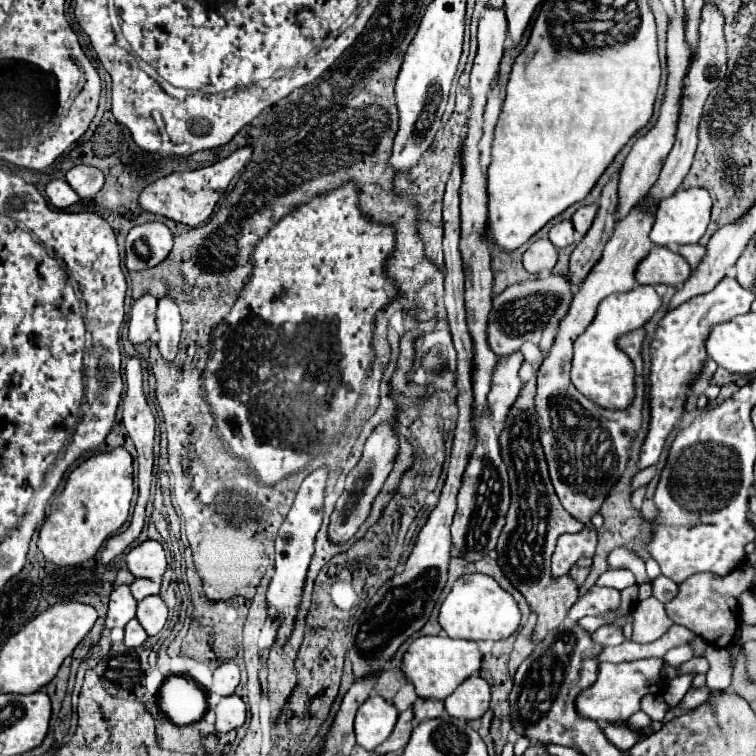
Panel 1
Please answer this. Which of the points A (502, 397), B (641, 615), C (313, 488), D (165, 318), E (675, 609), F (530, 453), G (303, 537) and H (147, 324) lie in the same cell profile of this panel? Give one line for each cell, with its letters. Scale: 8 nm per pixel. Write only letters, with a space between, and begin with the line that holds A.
A
B
C G
D
E
F
H

